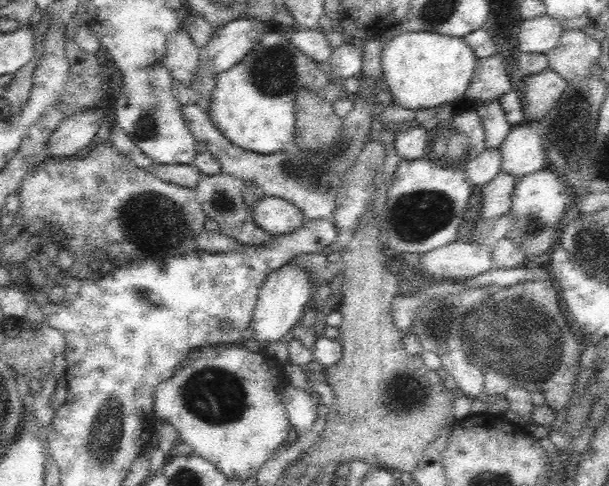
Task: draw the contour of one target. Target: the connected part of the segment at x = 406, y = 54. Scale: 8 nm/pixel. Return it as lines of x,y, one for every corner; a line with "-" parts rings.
402,31
383,41
382,83
396,107
420,110
462,99
472,80
478,58
463,38
428,31

